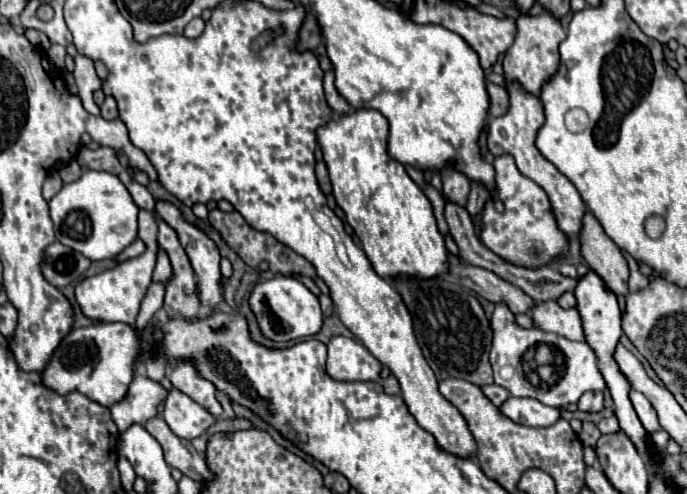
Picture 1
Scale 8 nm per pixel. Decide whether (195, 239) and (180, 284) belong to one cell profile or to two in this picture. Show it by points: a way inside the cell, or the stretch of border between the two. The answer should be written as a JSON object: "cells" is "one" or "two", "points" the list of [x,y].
{"cells":"two","points":[[156,213],[171,227],[174,227],[174,230],[178,233],[178,238],[186,249],[188,258],[190,258],[190,262],[194,267],[197,287]]}

